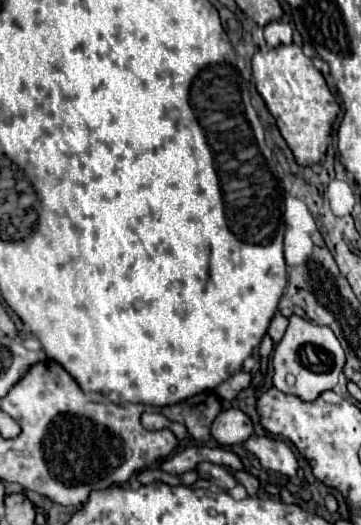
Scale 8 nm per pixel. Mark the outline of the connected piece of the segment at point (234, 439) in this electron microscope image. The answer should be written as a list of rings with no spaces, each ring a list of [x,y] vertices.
[[[240,409],[220,411],[212,423],[212,437],[220,445],[240,445],[252,435],[252,421]]]

